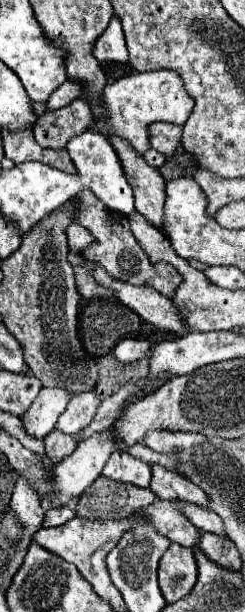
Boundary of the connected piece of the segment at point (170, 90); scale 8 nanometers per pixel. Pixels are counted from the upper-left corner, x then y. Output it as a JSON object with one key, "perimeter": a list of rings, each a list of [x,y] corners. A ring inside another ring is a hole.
{"perimeter":[[[154,70],[154,72],[124,76],[104,88],[102,104],[106,108],[108,120],[96,124],[94,128],[98,132],[114,132],[126,138],[132,144],[132,148],[140,154],[144,154],[150,148],[148,126],[152,122],[172,122],[182,126],[194,108],[194,100],[188,96],[182,78],[174,70]]]}

